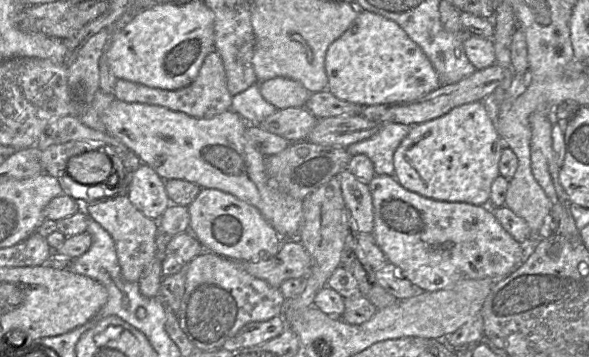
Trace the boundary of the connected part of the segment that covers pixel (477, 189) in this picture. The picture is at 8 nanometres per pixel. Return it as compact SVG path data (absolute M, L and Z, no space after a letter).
M485 101L466 103L441 117L411 126L408 135L394 152L394 177L407 190L427 198L489 206L491 185L500 175L499 161L504 146L488 104Z

